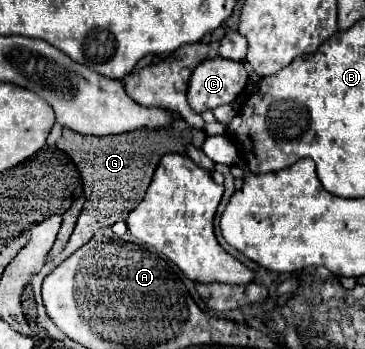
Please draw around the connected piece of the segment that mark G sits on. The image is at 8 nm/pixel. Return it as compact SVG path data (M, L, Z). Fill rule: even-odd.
M180 117L174 119L170 129L156 129L156 131L138 129L138 131L130 131L126 135L108 135L108 137L80 135L72 129L64 129L56 147L66 151L72 157L72 161L76 163L76 167L82 175L86 203L78 217L74 233L70 235L68 245L54 259L54 263L60 265L76 249L80 249L84 243L88 243L98 229L112 227L116 221L124 221L128 217L128 213L142 201L162 155L172 153L172 151L178 151L184 155L186 145L200 147L202 141L204 141L204 131L190 127Z

